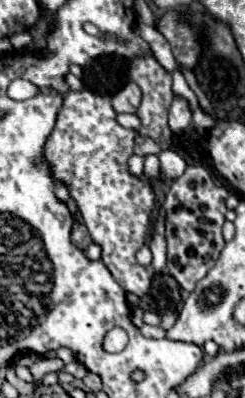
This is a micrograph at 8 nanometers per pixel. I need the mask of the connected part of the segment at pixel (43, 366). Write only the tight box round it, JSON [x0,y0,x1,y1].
[30,357,64,381]

